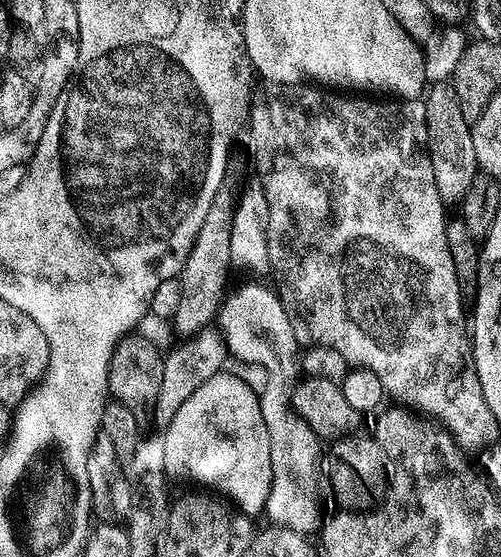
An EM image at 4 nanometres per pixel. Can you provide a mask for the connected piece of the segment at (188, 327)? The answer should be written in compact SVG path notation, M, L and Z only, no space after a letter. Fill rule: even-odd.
M222 183L215 193L211 209L207 209L207 217L203 217L203 225L199 225L195 245L181 270L179 309L175 309L171 317L172 328L178 336L188 337L204 330L212 317L214 320L218 314L223 296L226 294L225 282L229 279L229 271L231 272L231 221L239 202L238 196L233 196L231 183Z

